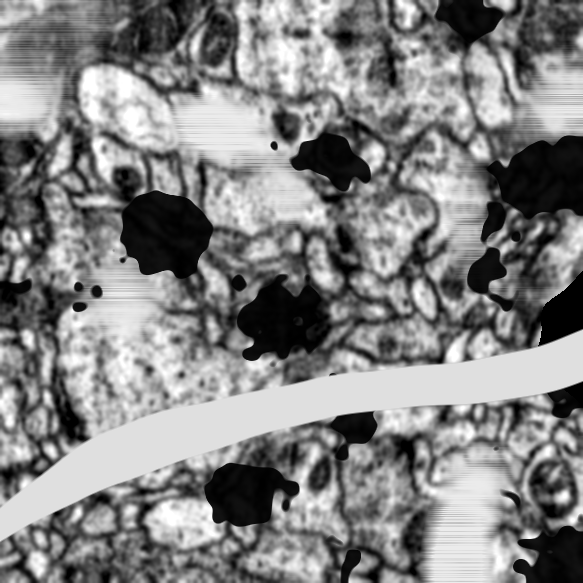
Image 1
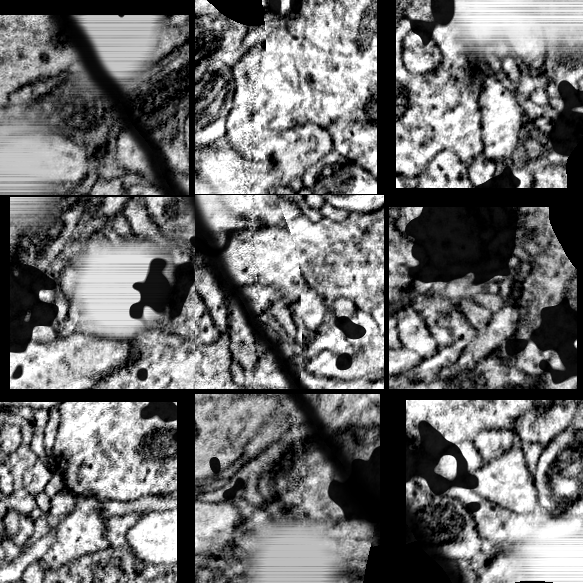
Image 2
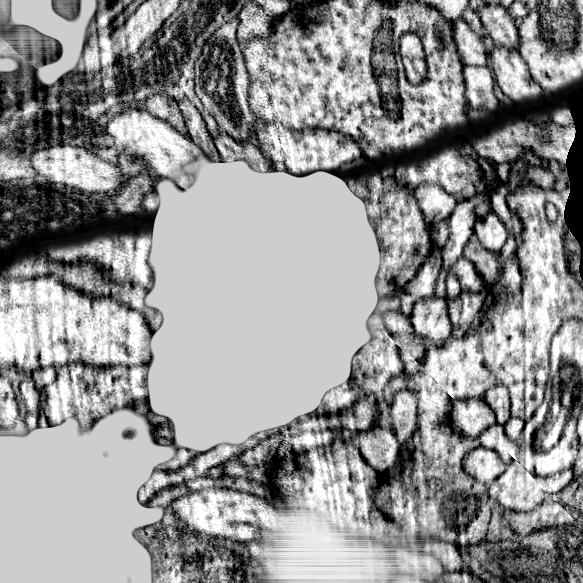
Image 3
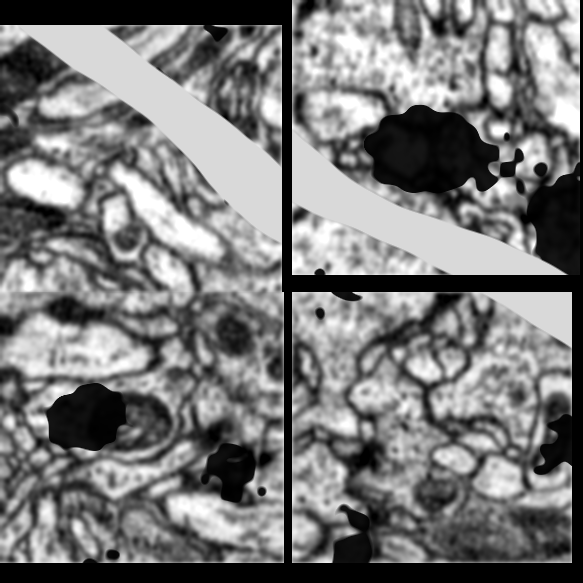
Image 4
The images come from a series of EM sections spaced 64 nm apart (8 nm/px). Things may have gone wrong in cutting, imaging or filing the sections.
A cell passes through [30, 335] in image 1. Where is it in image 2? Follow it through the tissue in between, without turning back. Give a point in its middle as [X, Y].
[42, 417]

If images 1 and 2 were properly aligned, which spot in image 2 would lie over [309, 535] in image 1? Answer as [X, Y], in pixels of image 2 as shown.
[338, 517]

